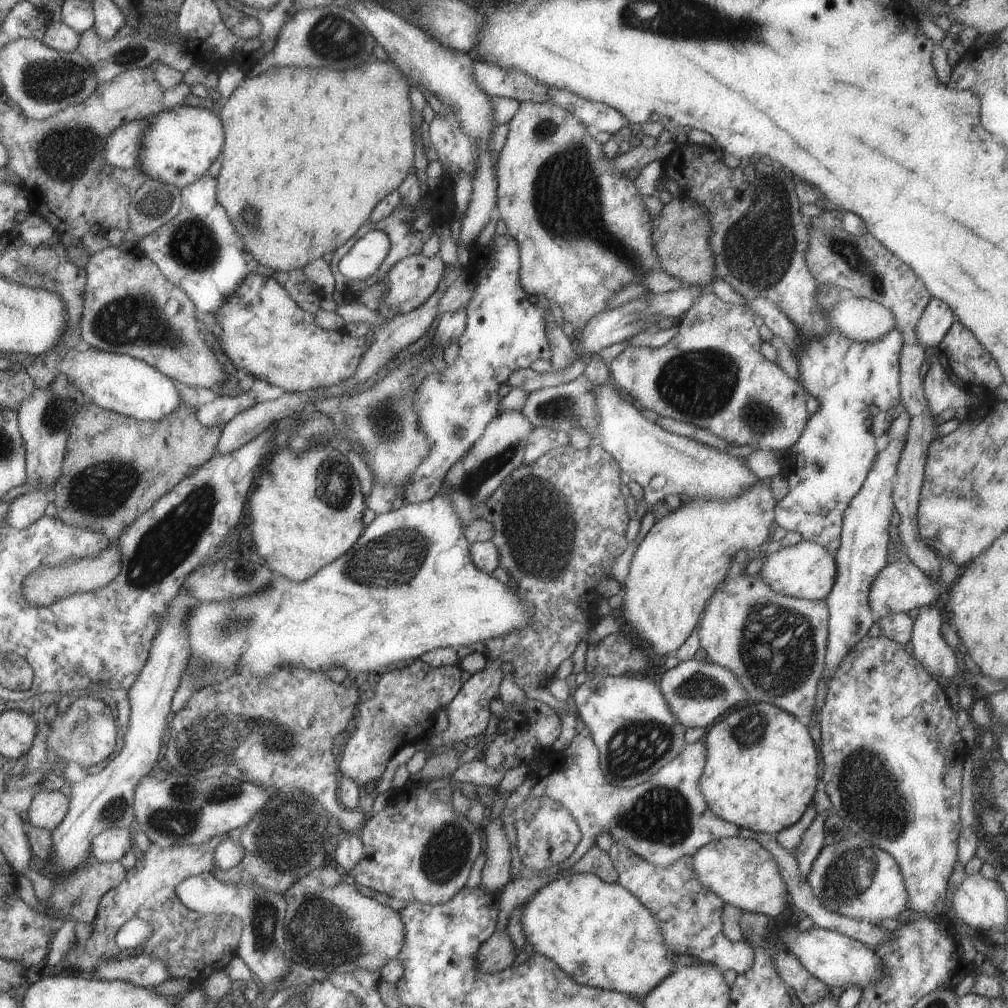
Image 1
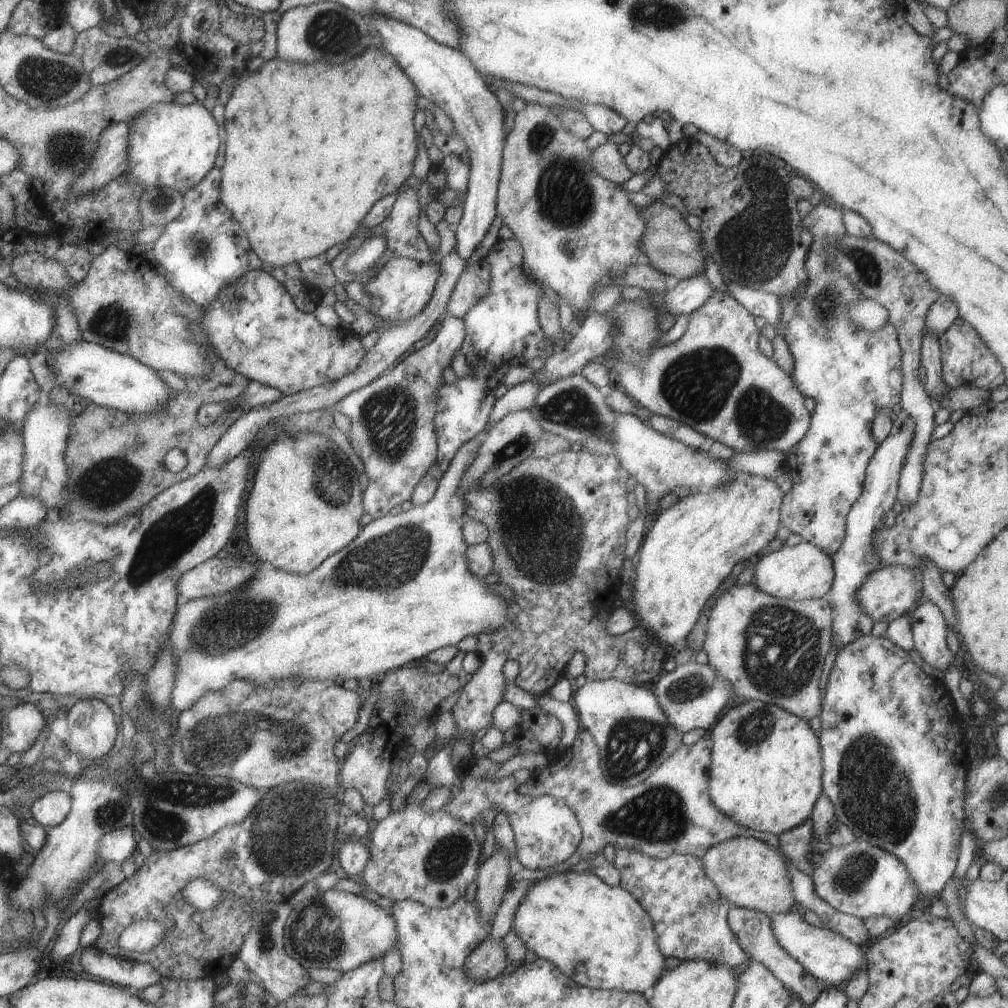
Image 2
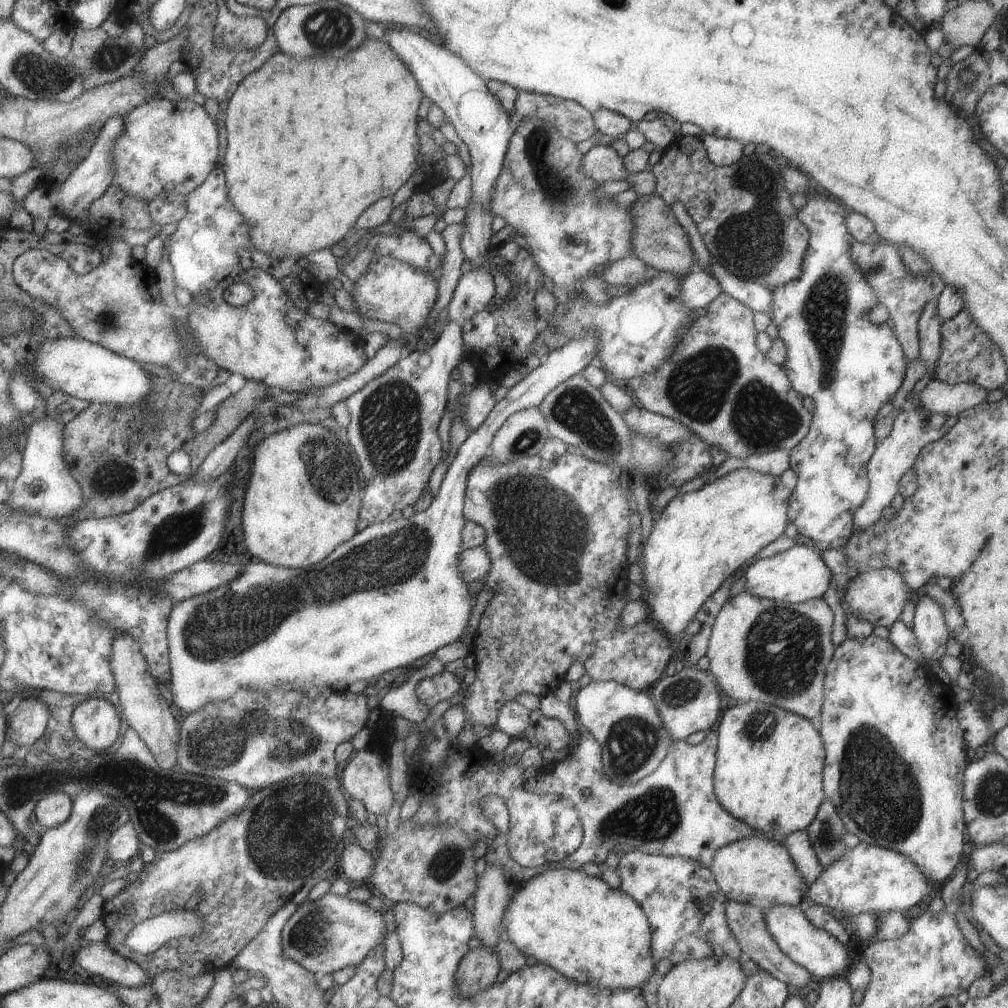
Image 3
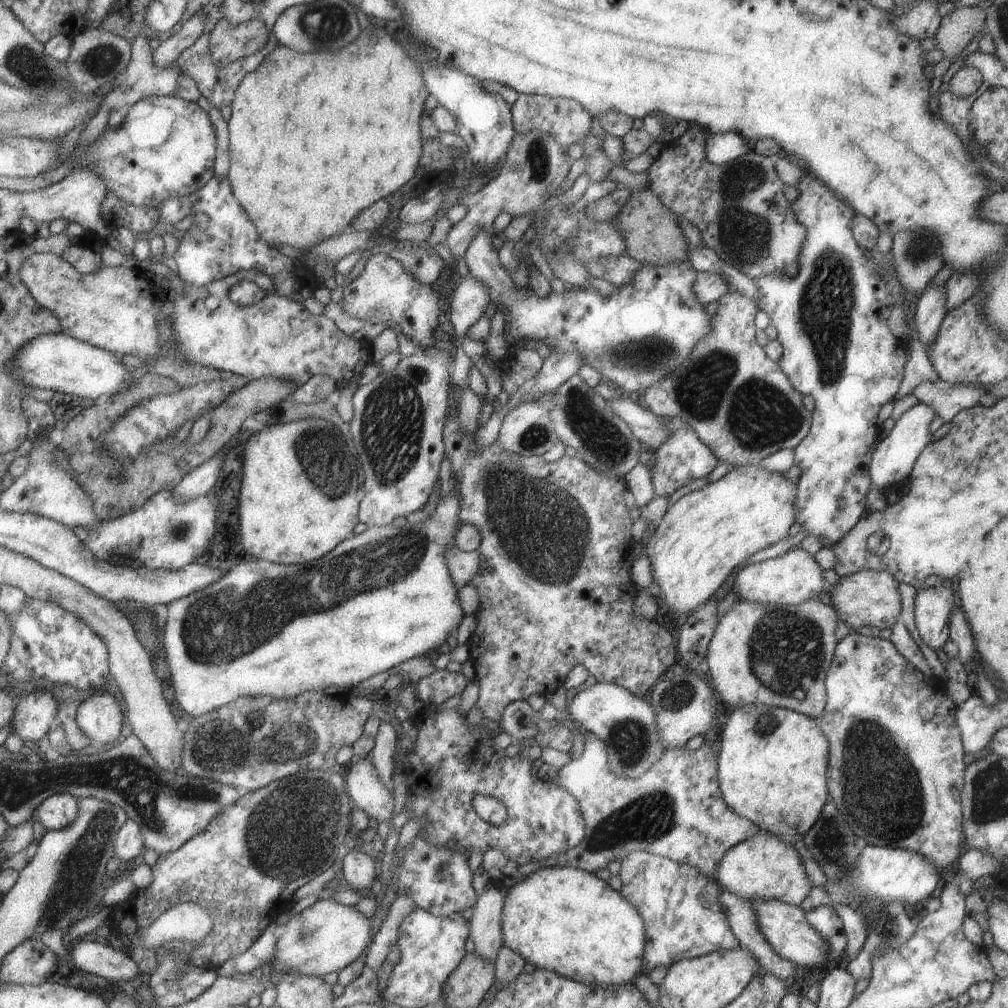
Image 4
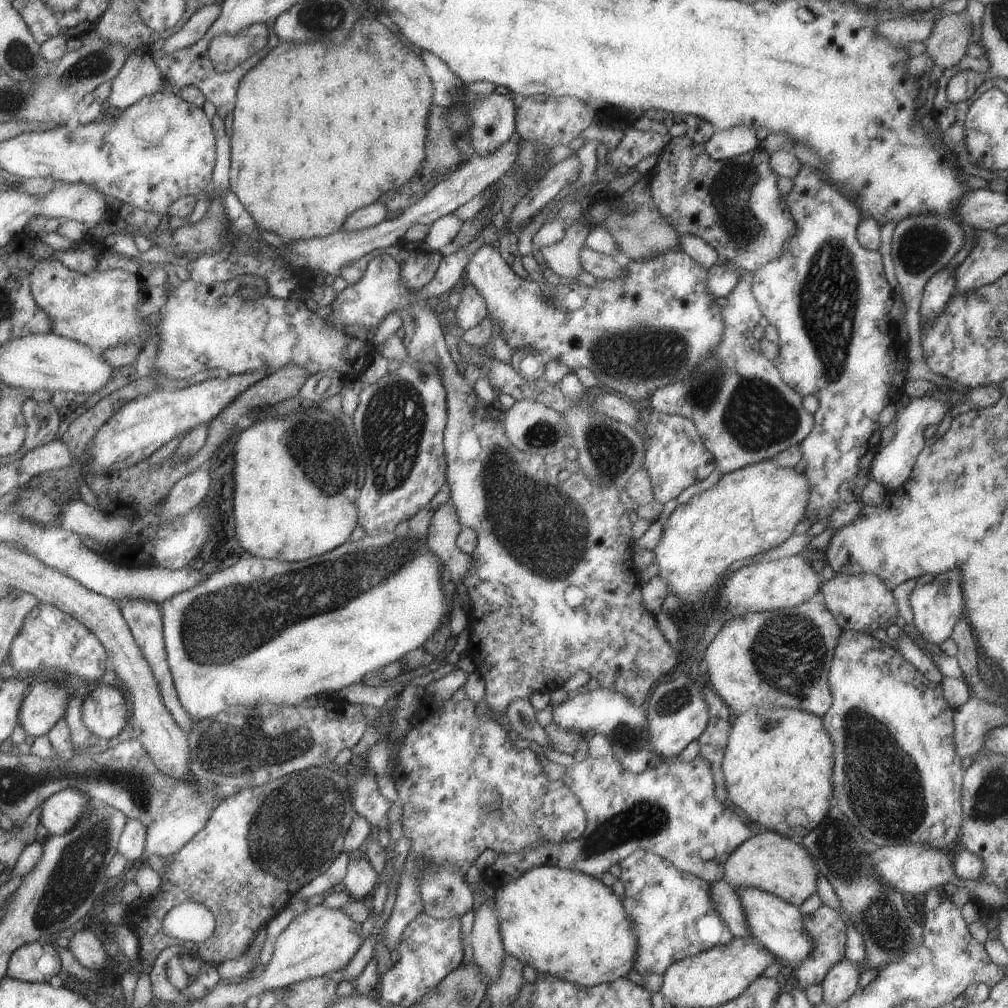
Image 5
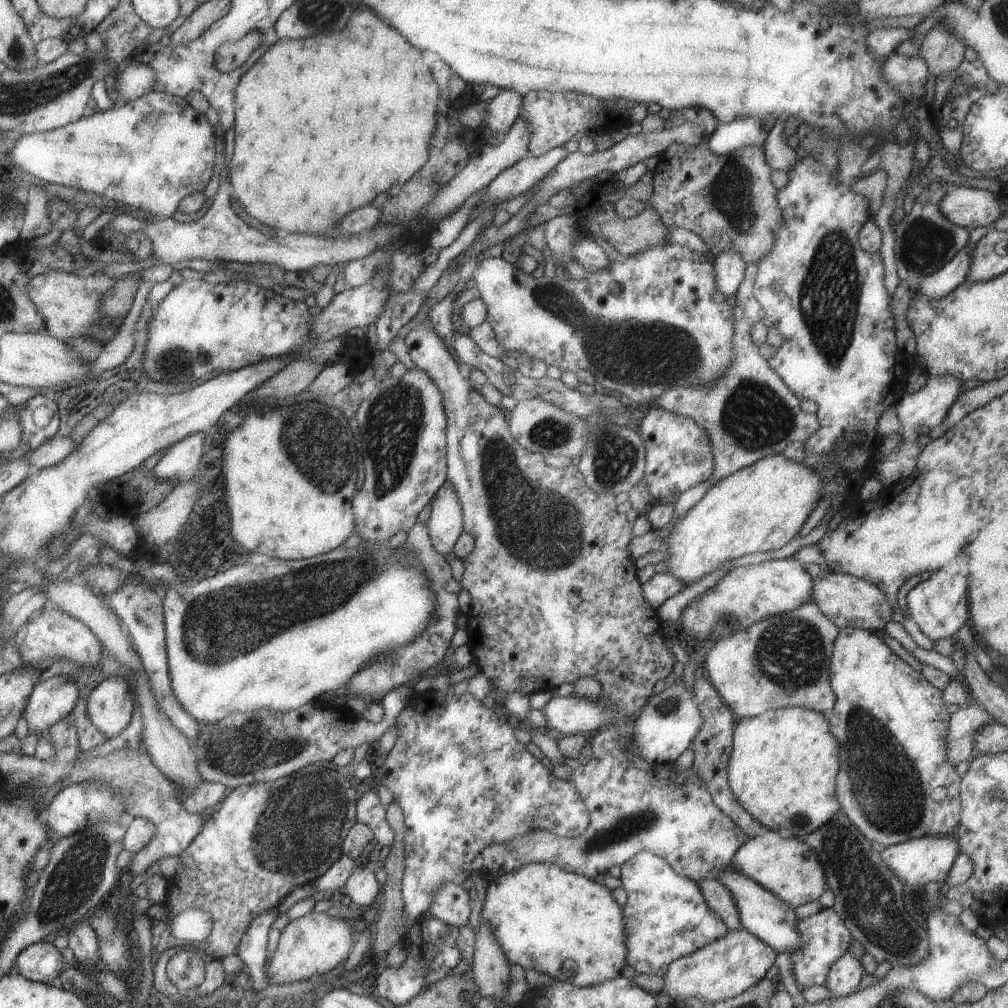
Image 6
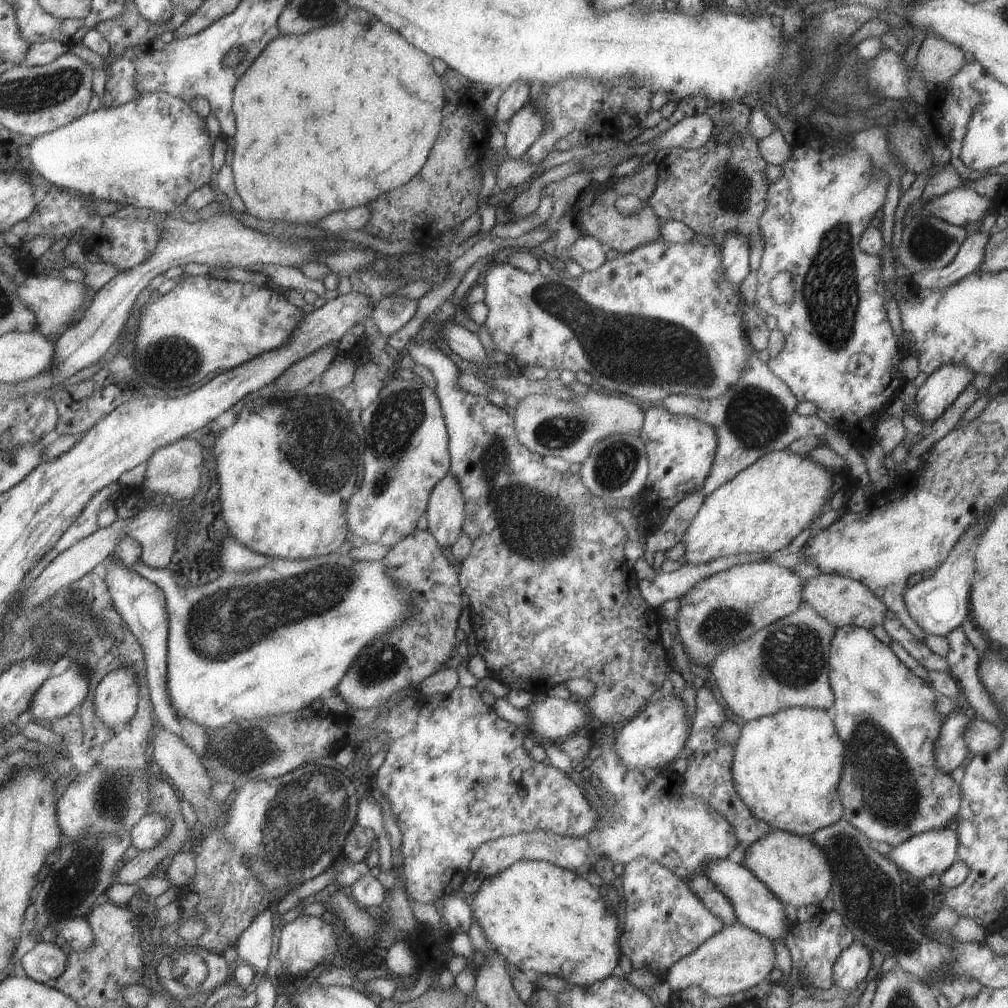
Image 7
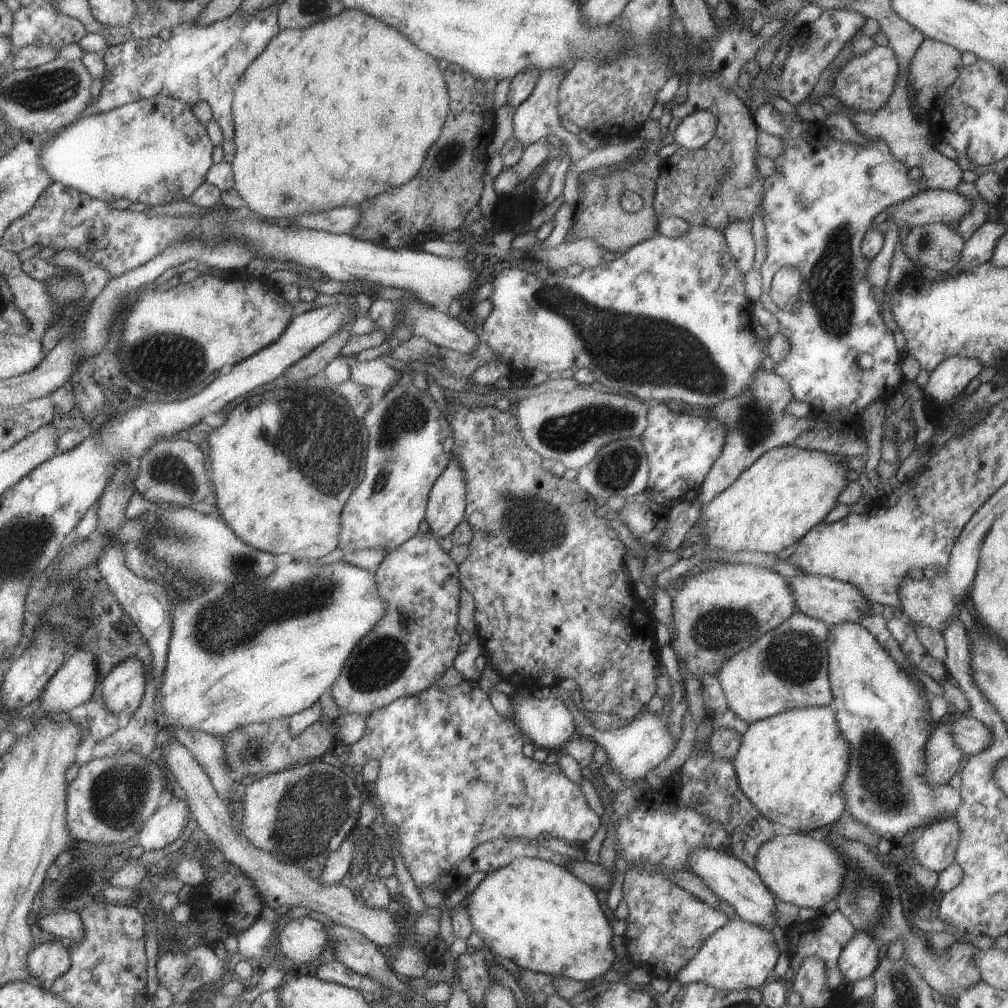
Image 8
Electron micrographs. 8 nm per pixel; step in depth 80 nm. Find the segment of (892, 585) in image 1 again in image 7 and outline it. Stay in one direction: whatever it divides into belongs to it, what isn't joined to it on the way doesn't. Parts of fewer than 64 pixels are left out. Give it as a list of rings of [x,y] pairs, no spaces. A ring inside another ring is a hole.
[[[819,573],[813,578],[805,579],[801,590],[802,602],[807,602],[820,618],[829,622],[833,627],[843,626],[862,627],[873,630],[875,626],[882,626],[885,620],[887,606],[861,582],[838,576],[837,574]]]

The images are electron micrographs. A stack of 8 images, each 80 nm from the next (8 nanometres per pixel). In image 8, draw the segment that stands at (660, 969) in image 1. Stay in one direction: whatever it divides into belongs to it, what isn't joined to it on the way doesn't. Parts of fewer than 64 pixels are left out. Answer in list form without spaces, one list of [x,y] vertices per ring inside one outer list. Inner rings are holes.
[[[539,858],[516,859],[486,874],[466,899],[464,910],[472,932],[477,932],[495,956],[510,960],[521,970],[589,982],[605,974],[617,961],[611,946],[613,930],[597,902],[596,892],[564,867]]]

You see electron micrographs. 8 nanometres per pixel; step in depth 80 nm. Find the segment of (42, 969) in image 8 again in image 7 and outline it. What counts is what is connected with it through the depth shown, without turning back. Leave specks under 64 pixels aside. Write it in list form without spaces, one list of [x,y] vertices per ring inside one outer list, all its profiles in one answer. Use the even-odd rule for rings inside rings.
[[[40,940],[19,960],[26,976],[44,985],[54,983],[63,974],[67,961],[68,956],[63,956],[55,943]]]

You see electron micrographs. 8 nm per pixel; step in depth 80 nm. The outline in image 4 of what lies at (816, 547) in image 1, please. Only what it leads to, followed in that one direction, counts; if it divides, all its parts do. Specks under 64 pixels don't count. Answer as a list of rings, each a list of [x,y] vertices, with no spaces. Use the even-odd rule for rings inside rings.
[[[797,546],[781,556],[749,564],[742,570],[738,570],[732,589],[737,594],[738,600],[795,606],[814,599],[820,592],[829,590],[830,585],[823,578],[822,572],[815,558]]]

